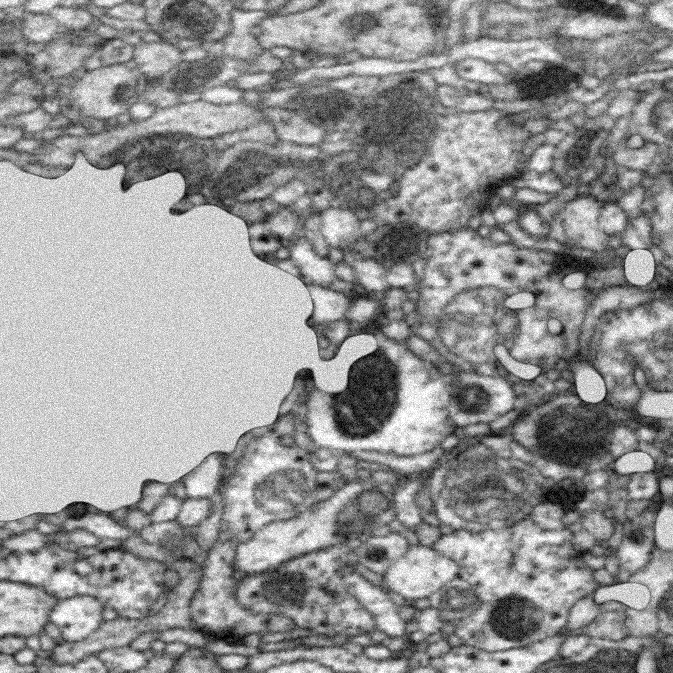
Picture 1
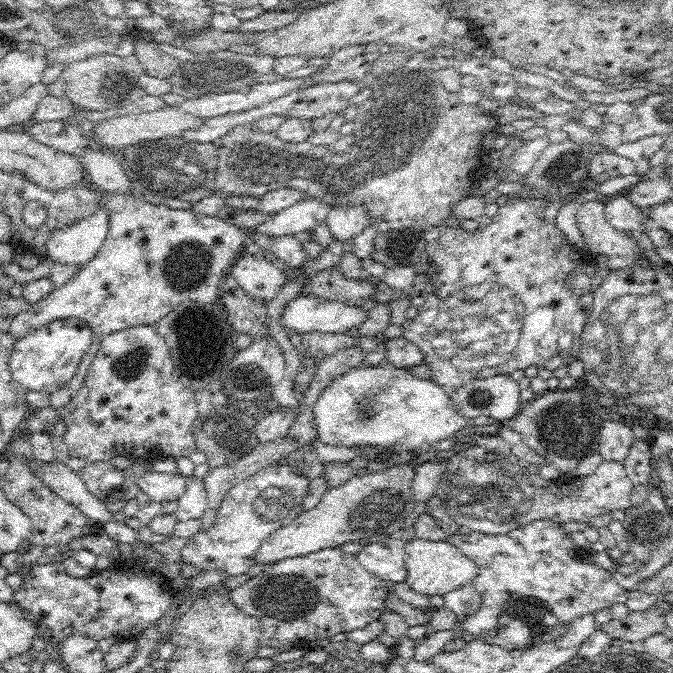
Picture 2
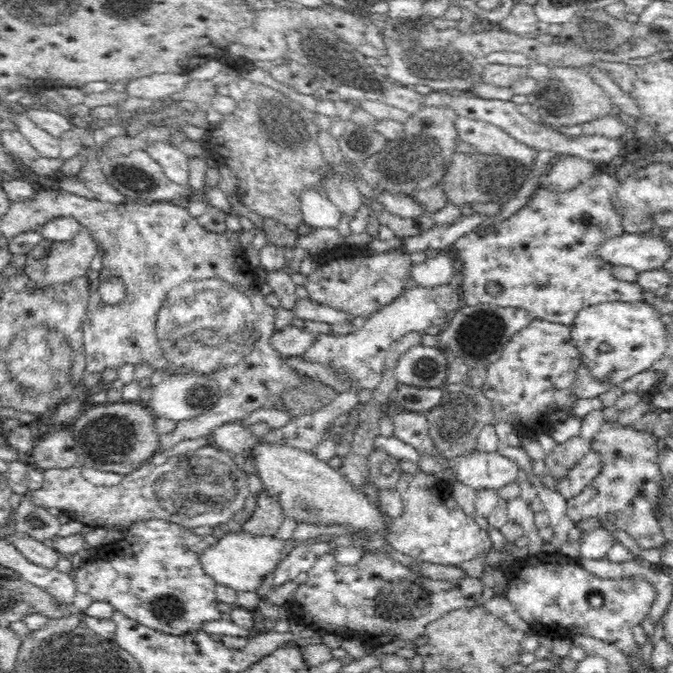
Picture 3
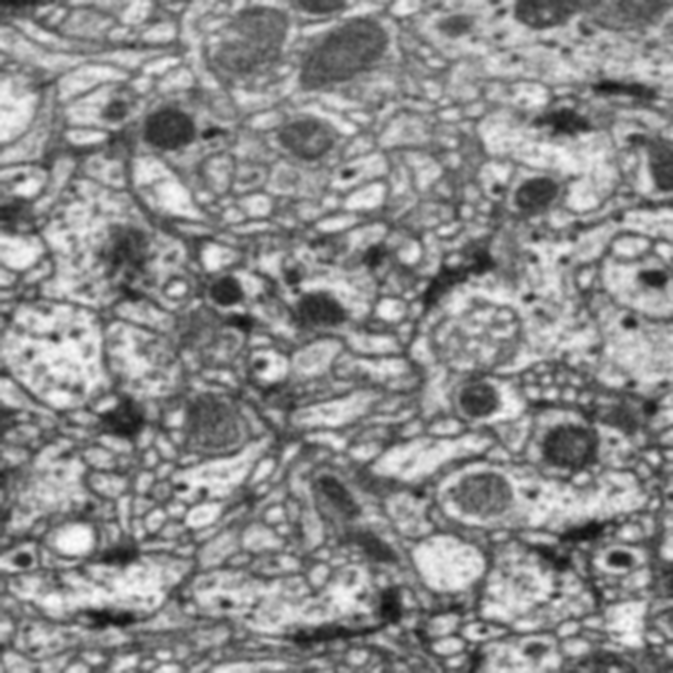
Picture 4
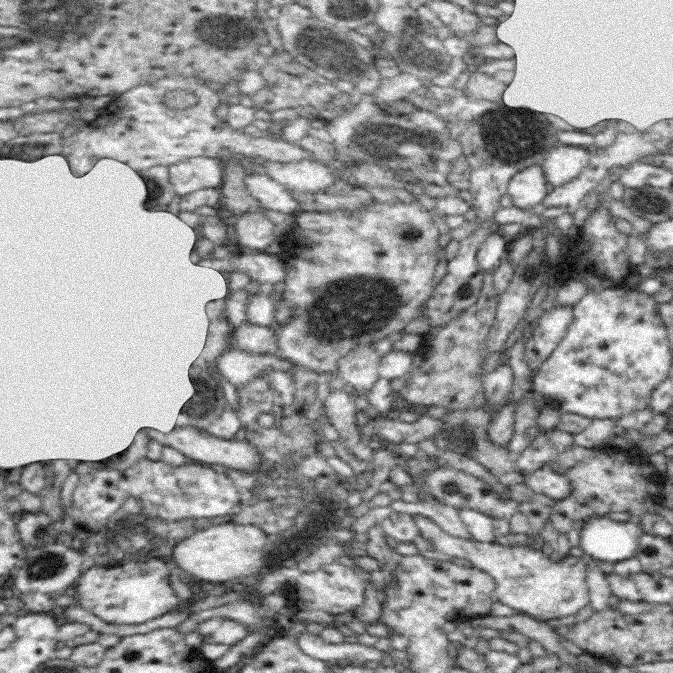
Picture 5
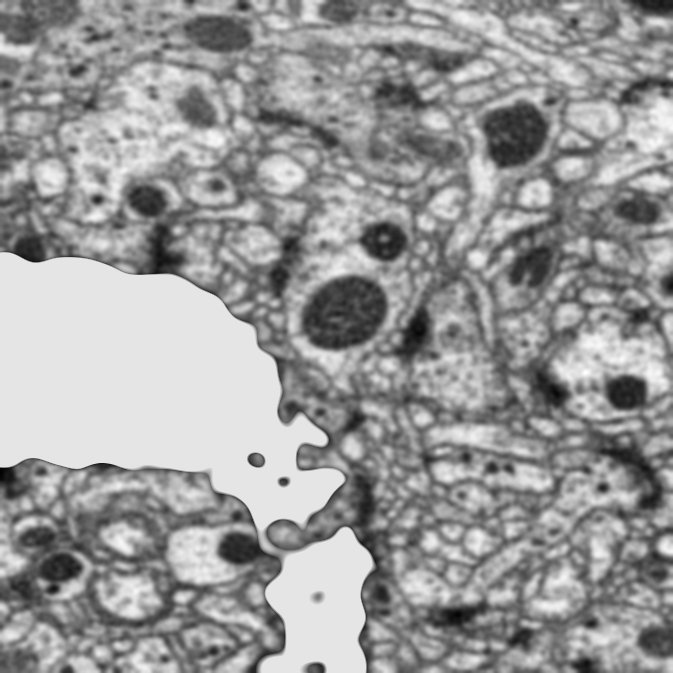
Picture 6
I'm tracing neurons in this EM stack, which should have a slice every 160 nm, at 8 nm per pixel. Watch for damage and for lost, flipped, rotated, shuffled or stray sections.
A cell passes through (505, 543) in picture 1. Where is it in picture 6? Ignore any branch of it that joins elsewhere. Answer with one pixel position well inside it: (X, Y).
(131, 599)

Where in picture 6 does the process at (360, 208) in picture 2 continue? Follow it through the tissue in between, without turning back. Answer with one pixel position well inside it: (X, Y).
(279, 175)

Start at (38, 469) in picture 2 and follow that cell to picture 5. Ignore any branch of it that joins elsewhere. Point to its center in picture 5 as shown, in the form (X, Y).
(545, 483)

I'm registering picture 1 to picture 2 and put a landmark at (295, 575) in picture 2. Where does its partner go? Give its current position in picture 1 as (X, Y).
(292, 572)

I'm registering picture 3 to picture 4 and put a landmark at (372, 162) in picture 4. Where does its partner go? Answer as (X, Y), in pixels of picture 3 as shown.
(305, 161)

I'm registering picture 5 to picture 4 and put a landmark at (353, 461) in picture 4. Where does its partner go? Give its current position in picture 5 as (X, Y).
(314, 466)

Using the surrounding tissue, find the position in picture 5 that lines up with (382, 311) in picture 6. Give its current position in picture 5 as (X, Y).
(395, 310)

